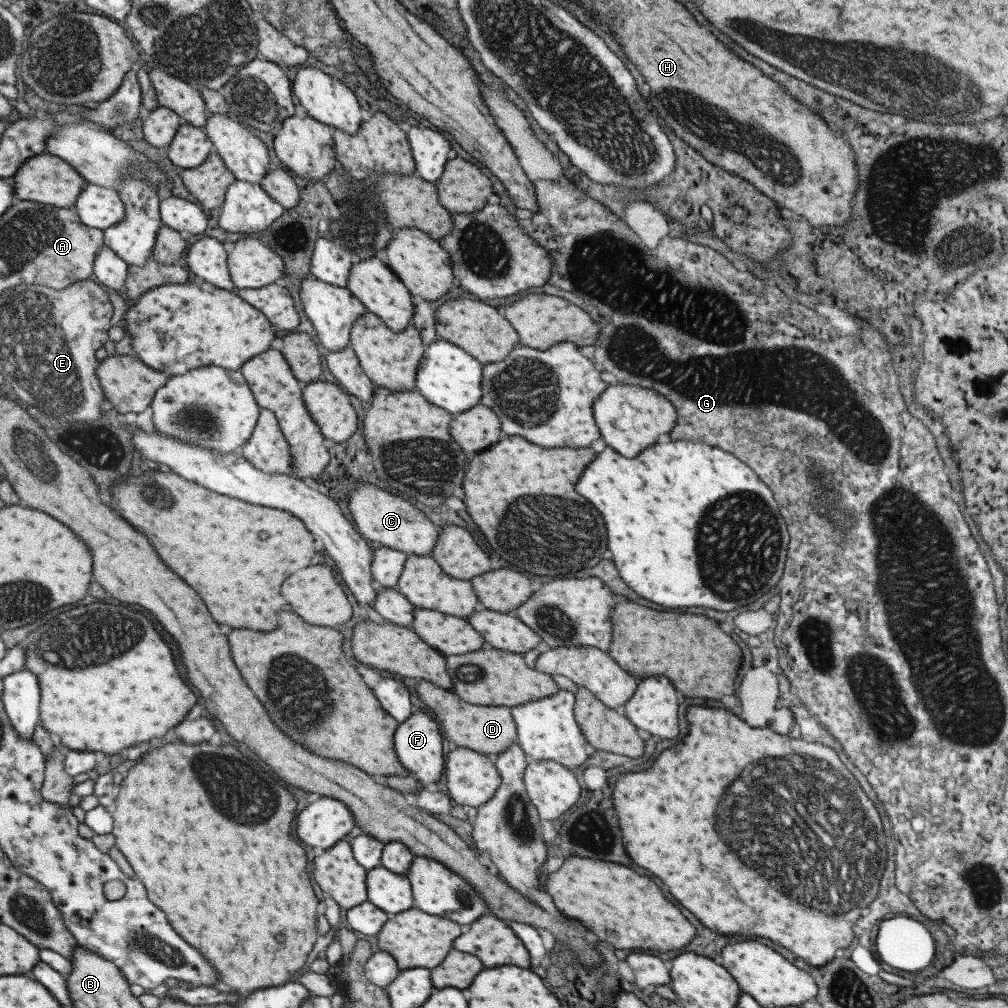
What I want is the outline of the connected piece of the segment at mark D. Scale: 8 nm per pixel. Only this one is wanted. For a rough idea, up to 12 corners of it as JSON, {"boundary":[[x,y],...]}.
{"boundary":[[425,680],[442,737],[493,757],[516,742],[510,707],[469,704]]}

